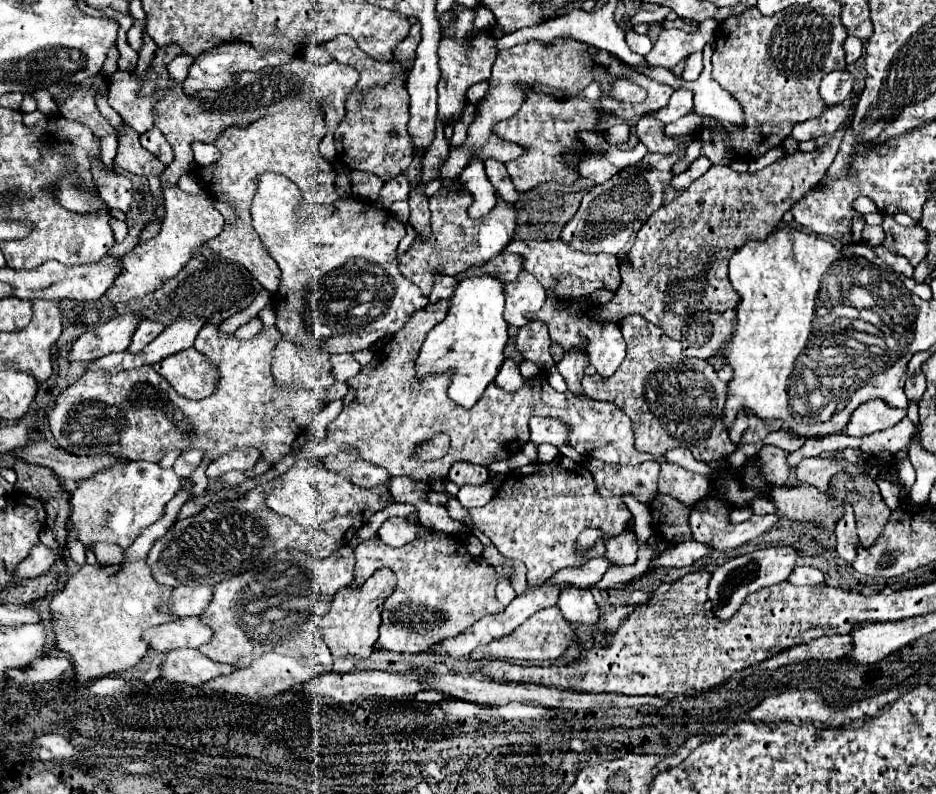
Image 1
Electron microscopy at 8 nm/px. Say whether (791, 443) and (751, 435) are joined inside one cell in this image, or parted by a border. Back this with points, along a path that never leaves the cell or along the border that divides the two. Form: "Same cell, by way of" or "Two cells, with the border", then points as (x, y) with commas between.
Two cells, with the border (762, 444), (763, 440), (770, 433), (779, 431), (783, 428)

